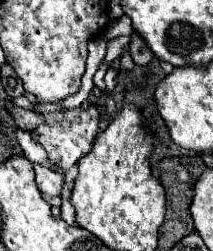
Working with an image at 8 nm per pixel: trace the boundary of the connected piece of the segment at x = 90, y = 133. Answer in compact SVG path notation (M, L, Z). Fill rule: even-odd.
M76 107L66 113L50 113L44 115L44 125L38 127L38 131L32 131L32 137L46 149L52 165L58 167L58 171L68 171L80 157L84 157L98 135L98 117L100 111L96 107Z

